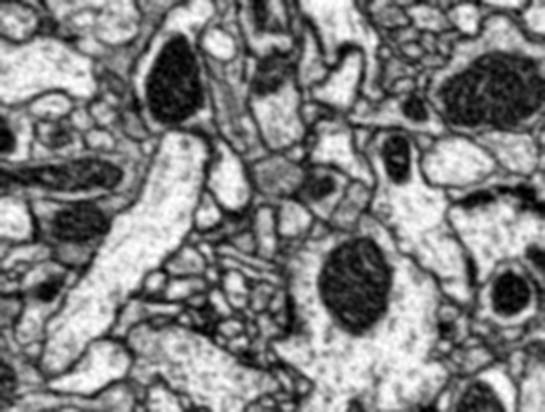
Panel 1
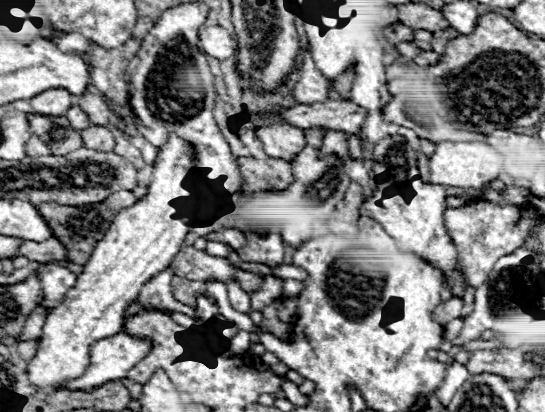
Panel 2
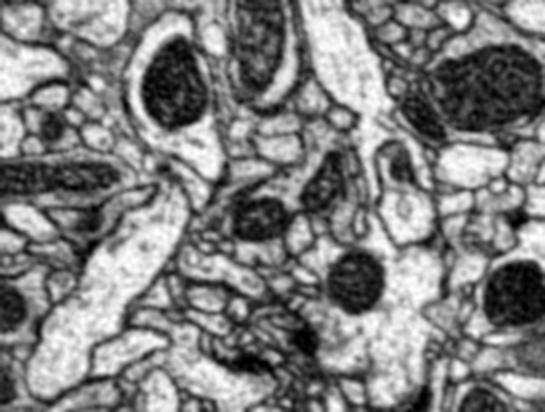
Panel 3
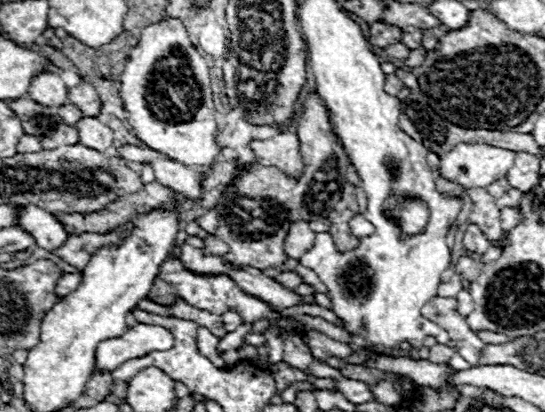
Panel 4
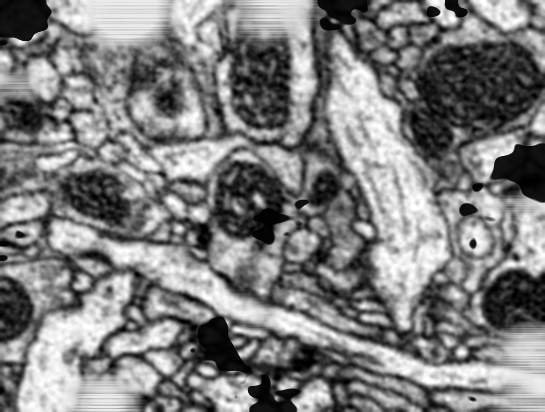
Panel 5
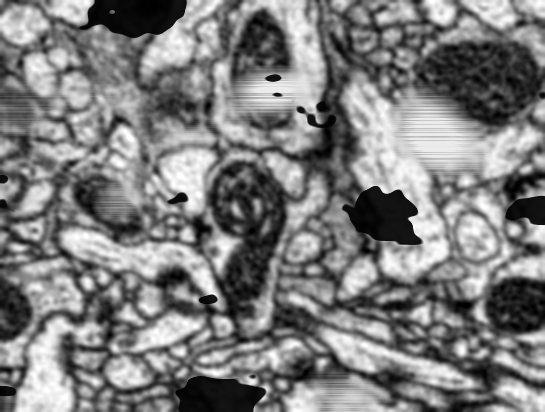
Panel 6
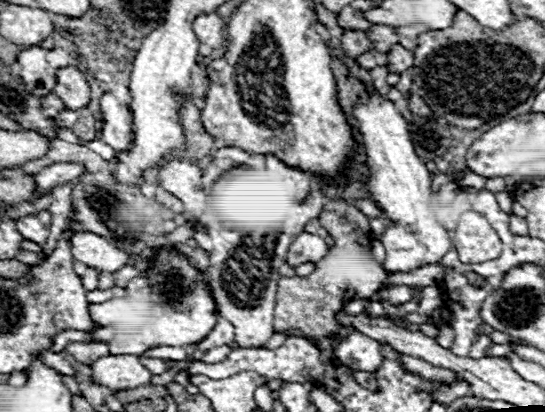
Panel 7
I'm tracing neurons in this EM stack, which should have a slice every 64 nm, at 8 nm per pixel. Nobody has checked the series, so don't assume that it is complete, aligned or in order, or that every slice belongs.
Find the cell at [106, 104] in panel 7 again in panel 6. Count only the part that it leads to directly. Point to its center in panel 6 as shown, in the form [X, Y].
[122, 138]

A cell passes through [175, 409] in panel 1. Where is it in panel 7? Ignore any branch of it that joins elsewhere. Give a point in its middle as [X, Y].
[119, 373]

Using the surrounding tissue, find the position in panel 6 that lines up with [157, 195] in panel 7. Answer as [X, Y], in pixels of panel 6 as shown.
[157, 195]

